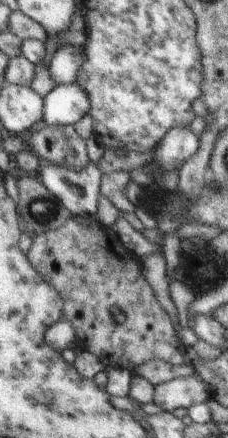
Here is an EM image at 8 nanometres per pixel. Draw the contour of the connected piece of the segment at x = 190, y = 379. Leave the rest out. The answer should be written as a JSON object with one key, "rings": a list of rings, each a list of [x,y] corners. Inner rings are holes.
{"rings":[[[182,376],[154,385],[153,403],[172,412],[179,407],[189,409],[210,398],[207,385],[193,376]]]}

